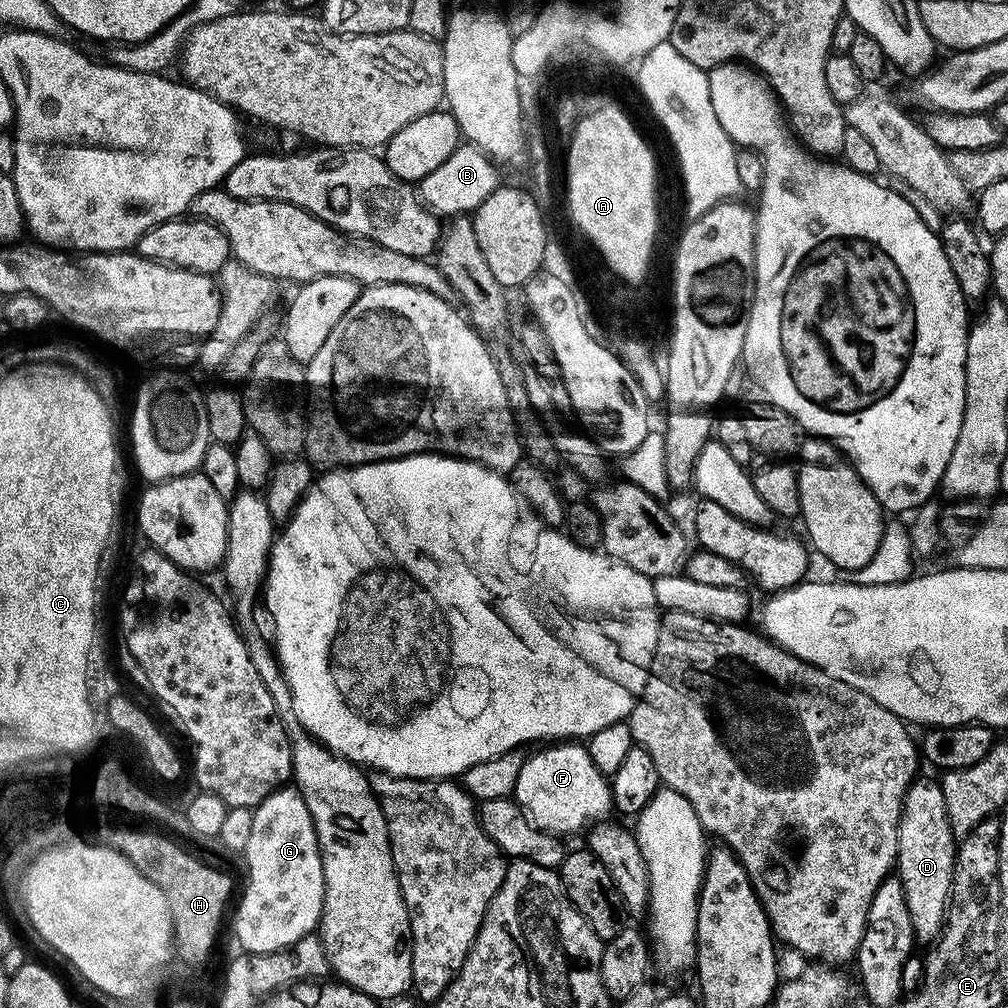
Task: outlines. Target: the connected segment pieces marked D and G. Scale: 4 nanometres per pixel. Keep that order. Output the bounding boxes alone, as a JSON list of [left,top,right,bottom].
[[896,779,958,941],[232,786,326,954]]

